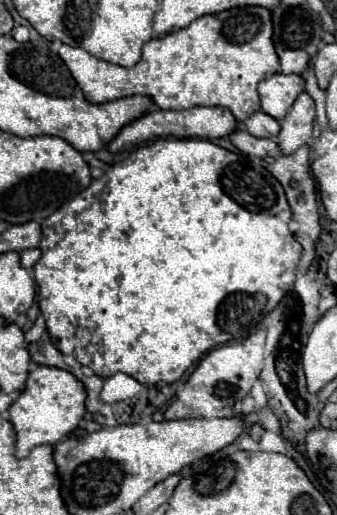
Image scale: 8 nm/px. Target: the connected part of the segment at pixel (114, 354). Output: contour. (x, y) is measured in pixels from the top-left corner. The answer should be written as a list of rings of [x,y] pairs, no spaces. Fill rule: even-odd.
[[[158,138],[155,142],[138,145],[123,163],[113,165],[99,179],[91,181],[91,185],[65,207],[43,219],[39,245],[41,259],[33,265],[33,273],[37,285],[37,305],[51,335],[51,343],[63,353],[69,353],[65,351],[65,343],[71,343],[73,357],[81,365],[91,367],[99,377],[109,377],[121,371],[135,377],[143,385],[155,385],[159,381],[175,383],[211,347],[221,343],[237,343],[255,331],[263,317],[275,309],[275,305],[293,285],[295,267],[301,257],[301,245],[289,233],[291,211],[283,187],[263,165],[265,163],[259,157],[227,151],[207,139]],[[65,215],[75,215],[79,225],[75,231],[67,231],[63,227],[61,221]]]

